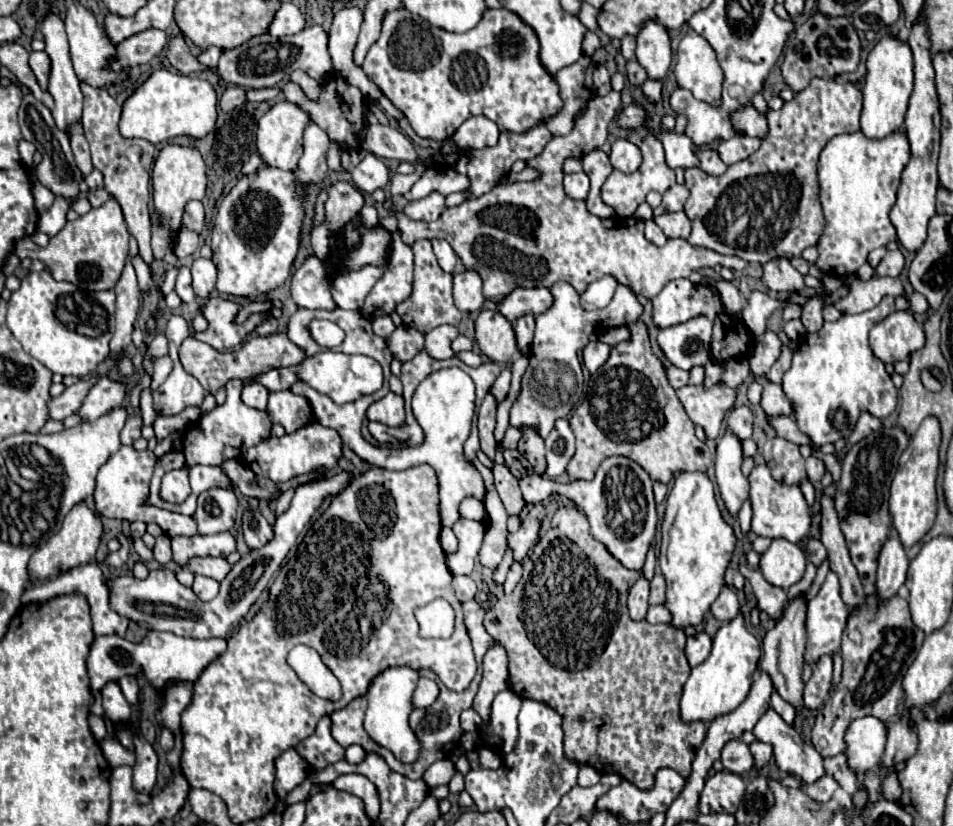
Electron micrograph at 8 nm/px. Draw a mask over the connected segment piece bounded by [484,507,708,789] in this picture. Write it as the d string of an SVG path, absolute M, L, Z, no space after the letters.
M560 507L554 513L548 539L536 545L532 561L522 563L524 573L512 595L504 595L486 611L484 627L508 649L512 691L520 697L544 701L564 715L564 753L568 759L592 765L600 773L618 773L640 789L652 789L656 771L664 767L688 779L708 727L704 721L686 723L680 719L682 687L690 675L684 655L686 635L672 625L650 625L648 621L630 619L626 595L640 573L624 569L590 535L588 527L582 511Z

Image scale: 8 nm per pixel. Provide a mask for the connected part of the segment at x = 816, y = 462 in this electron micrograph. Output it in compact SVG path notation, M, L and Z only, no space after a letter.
M808 457L808 459L806 459L806 471L808 471L810 483L818 483L818 481L822 479L822 475L826 473L824 463L822 463L820 459L816 459L816 457Z

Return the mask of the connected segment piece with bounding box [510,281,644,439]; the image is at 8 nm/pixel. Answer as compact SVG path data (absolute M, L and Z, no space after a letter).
M566 281L554 283L550 287L550 293L554 297L554 303L550 305L548 311L536 317L530 365L522 377L520 397L510 411L512 423L516 429L532 427L538 431L542 439L546 439L548 433L554 429L554 421L558 417L570 415L570 411L574 409L574 405L578 403L582 395L584 381L582 381L582 367L578 361L578 351L588 345L590 333L600 333L604 329L630 325L644 313L644 307L640 305L636 293L626 285L618 285L610 305L604 309L596 309L596 311L582 309L578 291Z

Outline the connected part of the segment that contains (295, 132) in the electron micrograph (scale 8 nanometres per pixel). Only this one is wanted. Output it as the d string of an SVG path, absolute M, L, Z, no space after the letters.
M288 101L276 103L260 121L258 121L258 153L260 157L270 165L270 167L280 167L286 171L296 171L298 169L298 159L302 157L302 131L310 117L298 107Z

